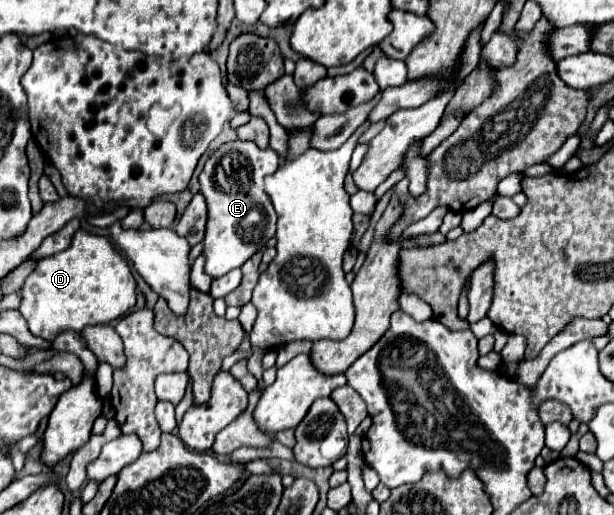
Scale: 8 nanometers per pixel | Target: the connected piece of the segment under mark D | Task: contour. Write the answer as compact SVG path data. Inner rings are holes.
M79 229L73 237L71 247L39 261L37 269L23 283L21 297L23 299L21 299L19 311L27 319L31 333L53 341L63 331L81 331L87 325L111 323L111 321L127 315L131 311L131 307L135 305L137 283L127 265L127 259L105 237L91 235L83 229Z

